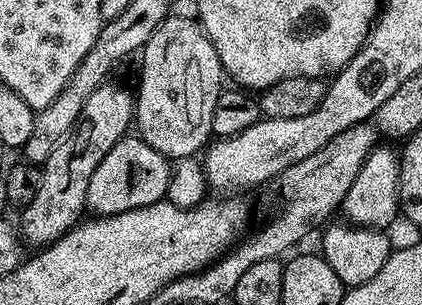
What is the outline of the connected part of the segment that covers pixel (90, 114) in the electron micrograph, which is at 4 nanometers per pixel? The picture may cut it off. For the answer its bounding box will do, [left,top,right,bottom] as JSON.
[20,80,136,248]

